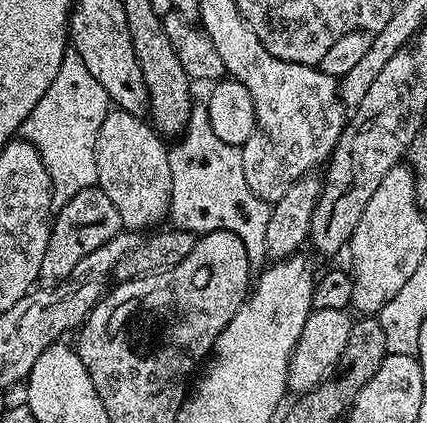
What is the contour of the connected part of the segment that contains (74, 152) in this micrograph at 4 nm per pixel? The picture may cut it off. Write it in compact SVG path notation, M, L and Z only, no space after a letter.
M66 50L55 81L51 81L47 93L39 97L39 105L31 109L19 132L20 138L26 139L39 153L47 169L53 183L54 208L60 209L75 193L96 184L97 134L110 110L107 89L87 73L87 65L83 65L83 57L79 57L77 51Z

